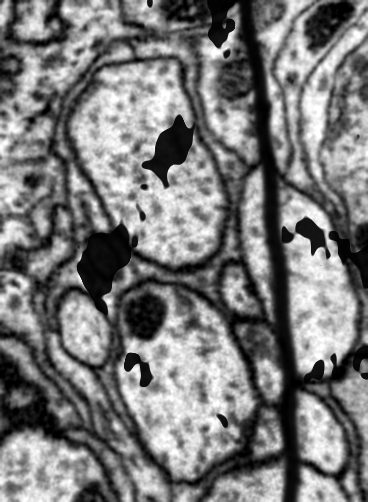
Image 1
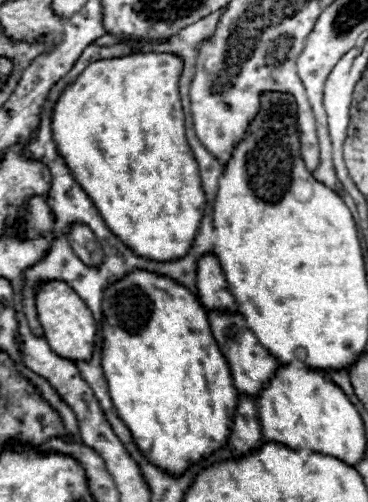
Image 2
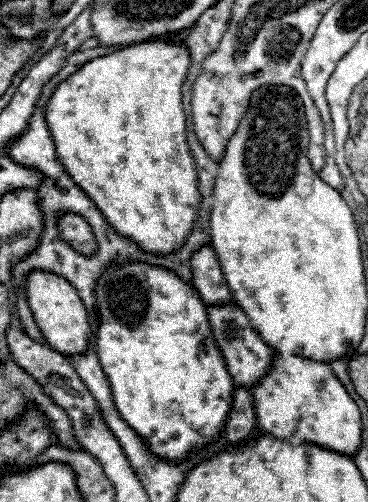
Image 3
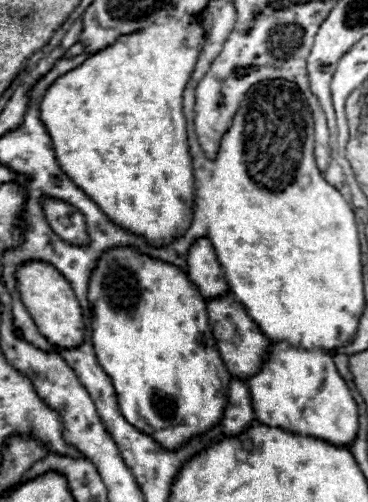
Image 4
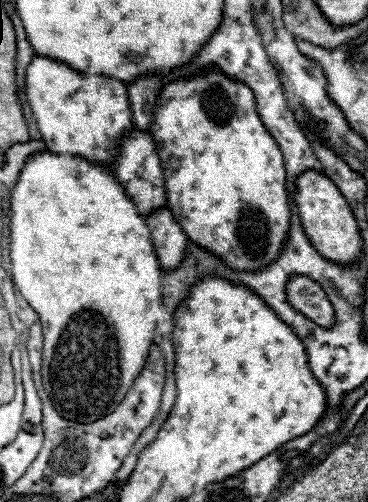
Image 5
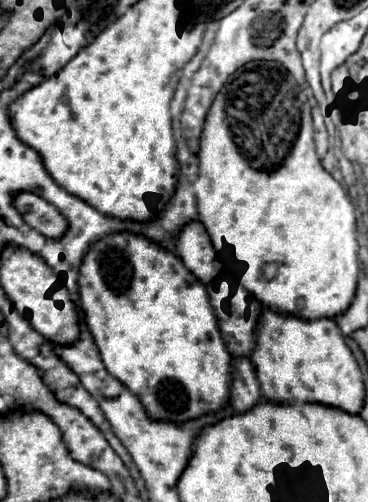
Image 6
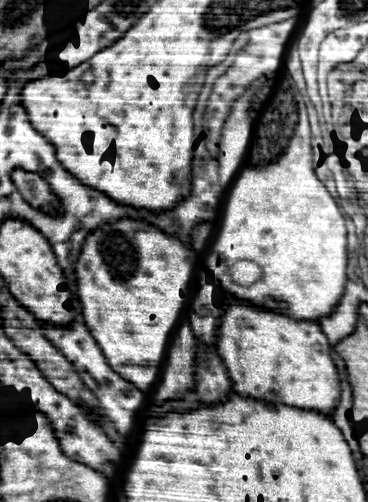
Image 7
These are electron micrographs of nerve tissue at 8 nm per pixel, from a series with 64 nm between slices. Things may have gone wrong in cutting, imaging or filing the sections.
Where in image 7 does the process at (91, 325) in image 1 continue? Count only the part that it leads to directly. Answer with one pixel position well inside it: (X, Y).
(23, 256)

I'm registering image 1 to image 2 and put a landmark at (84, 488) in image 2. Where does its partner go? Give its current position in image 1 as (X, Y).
(95, 487)

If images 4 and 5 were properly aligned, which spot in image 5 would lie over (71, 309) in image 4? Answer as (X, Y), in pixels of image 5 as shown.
(301, 201)

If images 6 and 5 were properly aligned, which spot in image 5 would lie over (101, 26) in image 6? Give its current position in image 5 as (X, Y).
(230, 487)

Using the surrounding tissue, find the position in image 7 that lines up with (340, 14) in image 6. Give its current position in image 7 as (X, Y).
(336, 23)

